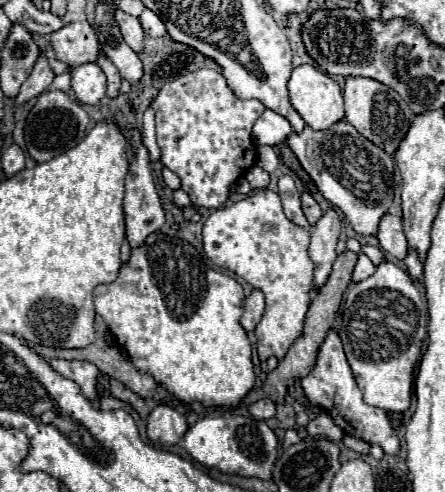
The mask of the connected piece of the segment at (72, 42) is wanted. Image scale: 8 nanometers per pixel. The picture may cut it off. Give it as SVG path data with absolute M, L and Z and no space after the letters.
M88 21L64 25L50 35L50 43L56 53L56 59L70 63L72 67L96 61L100 55L96 33Z

